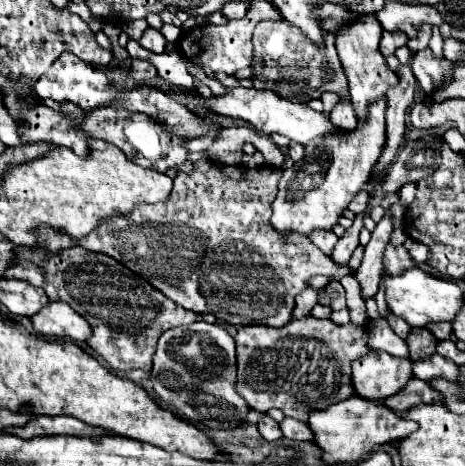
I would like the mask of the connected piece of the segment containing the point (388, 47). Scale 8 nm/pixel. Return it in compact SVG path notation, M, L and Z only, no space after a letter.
M383 30L383 34L381 34L381 54L389 56L397 48L407 46L407 42L409 42L409 38L405 38L405 34L393 34L393 32Z

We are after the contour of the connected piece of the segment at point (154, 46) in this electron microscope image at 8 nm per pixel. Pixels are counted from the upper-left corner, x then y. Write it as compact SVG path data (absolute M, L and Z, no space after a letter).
M149 28L149 30L145 30L145 34L143 34L143 38L139 40L139 44L143 46L143 48L147 48L147 50L151 50L151 52L163 52L165 50L165 44L167 44L167 40L163 38L163 34L159 32L159 30L155 30L155 28Z

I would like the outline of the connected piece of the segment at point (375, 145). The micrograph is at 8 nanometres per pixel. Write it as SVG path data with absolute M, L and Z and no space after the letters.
M385 100L369 106L369 122L345 132L341 138L325 136L317 138L305 148L305 158L283 170L279 180L279 192L273 200L271 226L287 242L289 232L309 236L313 230L333 230L339 218L347 210L349 202L371 178L371 170L377 164L385 144Z

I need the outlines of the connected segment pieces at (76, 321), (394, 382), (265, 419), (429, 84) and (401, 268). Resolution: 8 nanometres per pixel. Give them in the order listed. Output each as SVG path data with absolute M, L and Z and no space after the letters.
M51 302L45 310L41 310L41 314L35 314L31 322L39 334L65 338L71 342L87 342L91 334L91 326L85 318L63 302Z
M373 350L373 354L367 354L365 358L359 358L357 362L353 362L353 388L357 390L359 396L371 398L377 402L403 390L411 378L413 378L413 360L397 358L383 350Z
M263 414L261 416L261 420L259 420L259 432L261 432L261 436L267 440L267 442L273 442L273 440L281 440L283 436L281 436L281 428L279 428L279 424L271 418L271 416L267 416L267 414Z
M429 48L413 52L411 56L411 70L425 92L431 92L441 84L441 78L445 78L445 70L449 70L449 66L449 60L437 60Z
M387 246L385 250L385 262L383 262L383 268L387 268L387 272L393 276L393 274L401 274L409 268L415 268L417 264L413 262L413 258L409 256L407 248L405 246Z

